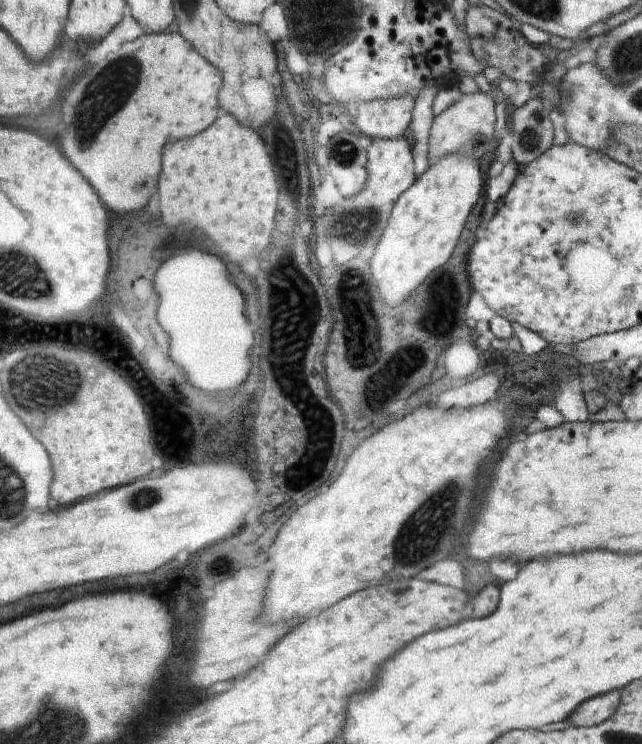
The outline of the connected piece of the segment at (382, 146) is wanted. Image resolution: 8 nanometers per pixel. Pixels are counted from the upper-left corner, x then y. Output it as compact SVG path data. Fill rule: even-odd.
M405 137L396 139L374 139L367 147L367 161L365 164L368 176L364 188L352 198L342 201L342 207L352 208L352 212L343 213L341 234L350 238L362 240L369 232L378 238L388 222L392 207L398 197L415 183L414 161L412 158L412 144Z

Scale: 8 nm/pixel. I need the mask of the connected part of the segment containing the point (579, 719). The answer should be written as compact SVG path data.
M612 690L601 696L586 700L584 704L570 716L568 724L576 727L589 728L608 720L616 712L620 704L621 690Z

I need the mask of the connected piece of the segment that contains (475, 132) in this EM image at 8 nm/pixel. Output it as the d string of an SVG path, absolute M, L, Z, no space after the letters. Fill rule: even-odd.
M481 90L469 94L464 93L455 103L436 115L432 122L428 141L430 162L438 162L443 156L458 151L479 160L485 152L492 151L494 147L495 103L495 96Z

